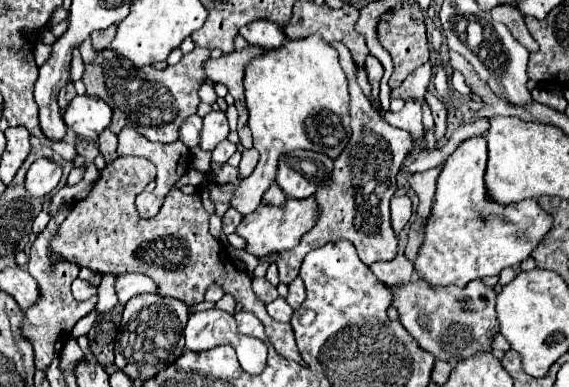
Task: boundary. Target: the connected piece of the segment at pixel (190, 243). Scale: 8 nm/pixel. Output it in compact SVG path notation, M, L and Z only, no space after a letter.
M120 156L108 164L100 172L100 178L88 198L72 206L68 218L60 224L56 236L52 238L48 248L52 264L68 260L72 264L86 266L92 272L114 276L142 272L156 280L160 296L178 298L188 306L202 302L206 288L216 282L226 290L226 294L230 292L244 310L250 310L260 318L268 340L280 356L300 360L292 326L268 316L264 302L260 302L252 292L252 278L244 270L236 270L234 260L208 232L208 214L200 204L200 196L186 196L174 188L168 192L166 202L154 218L144 220L138 216L134 198L143 191L153 175L156 175L156 168L145 158Z

